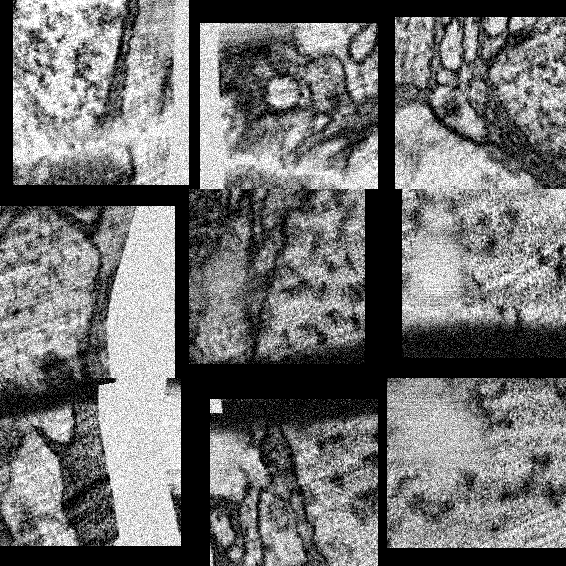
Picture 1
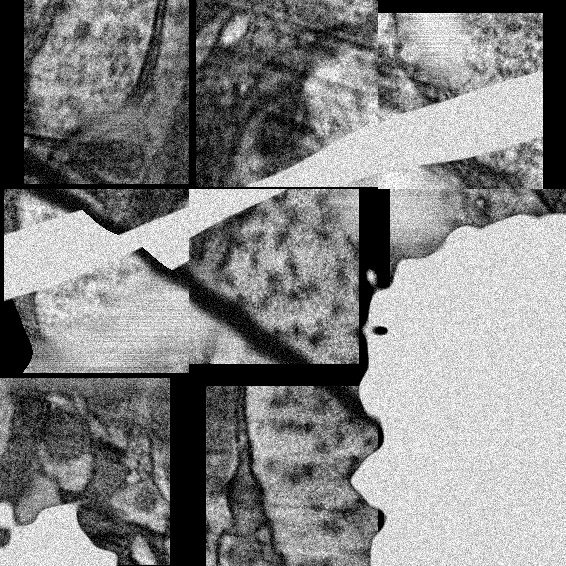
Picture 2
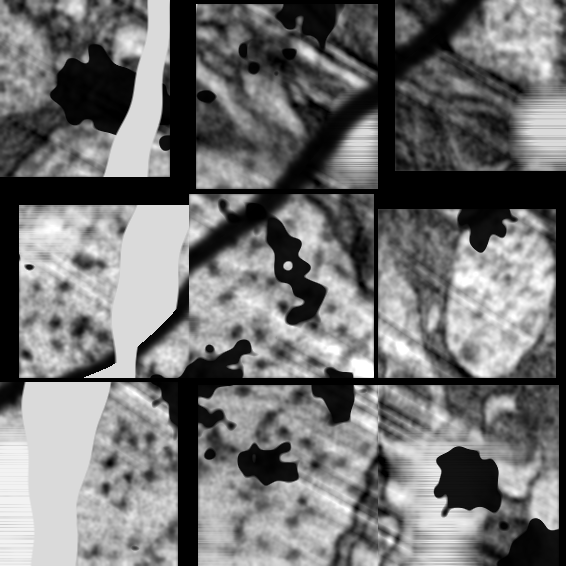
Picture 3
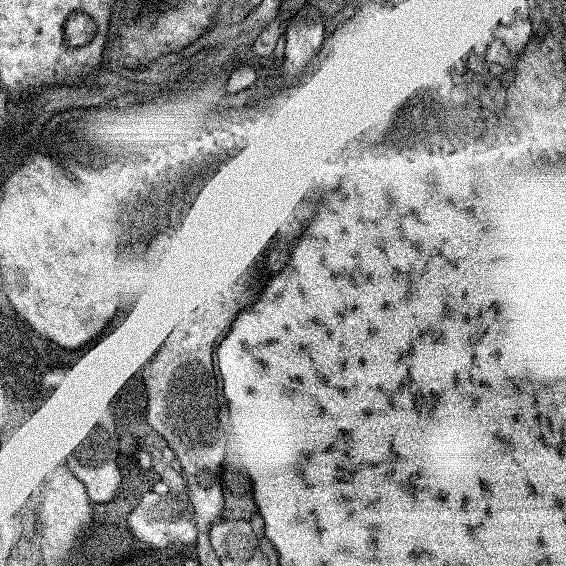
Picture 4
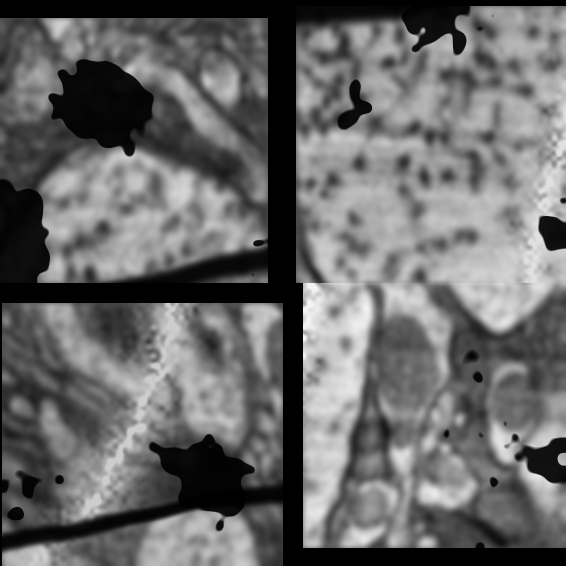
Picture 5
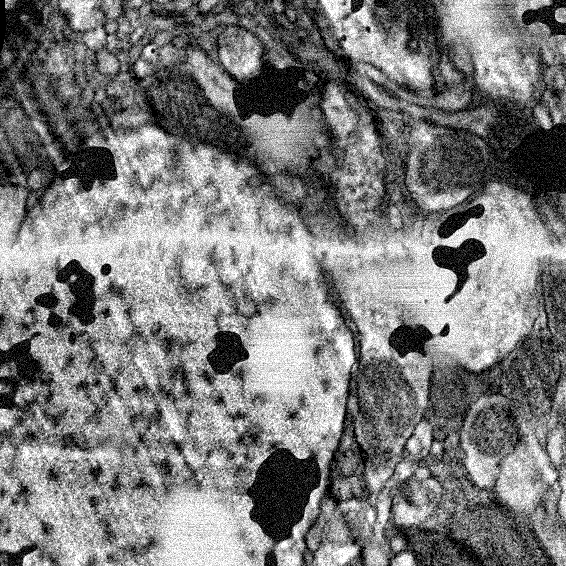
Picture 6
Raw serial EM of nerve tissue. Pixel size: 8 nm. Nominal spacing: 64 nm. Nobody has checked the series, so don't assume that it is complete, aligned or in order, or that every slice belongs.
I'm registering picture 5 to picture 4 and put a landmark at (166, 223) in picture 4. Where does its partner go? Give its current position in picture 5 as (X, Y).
(89, 549)

